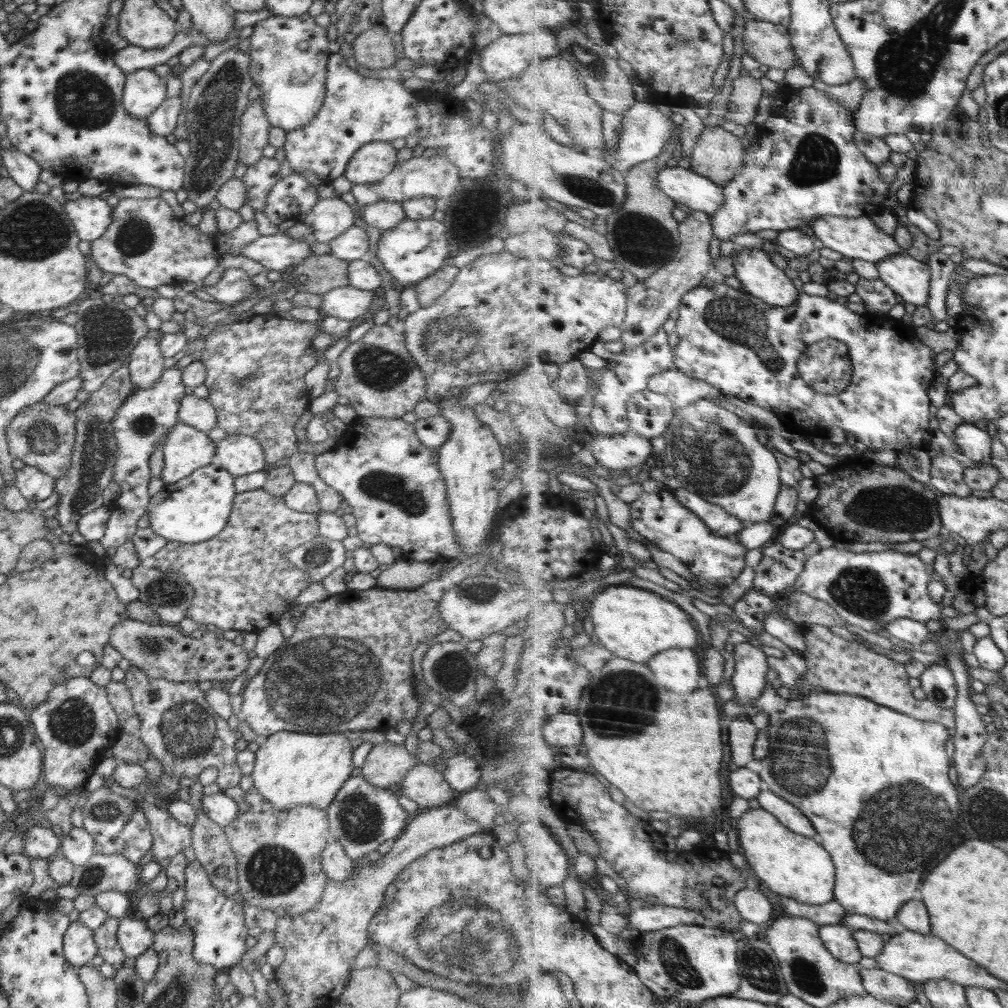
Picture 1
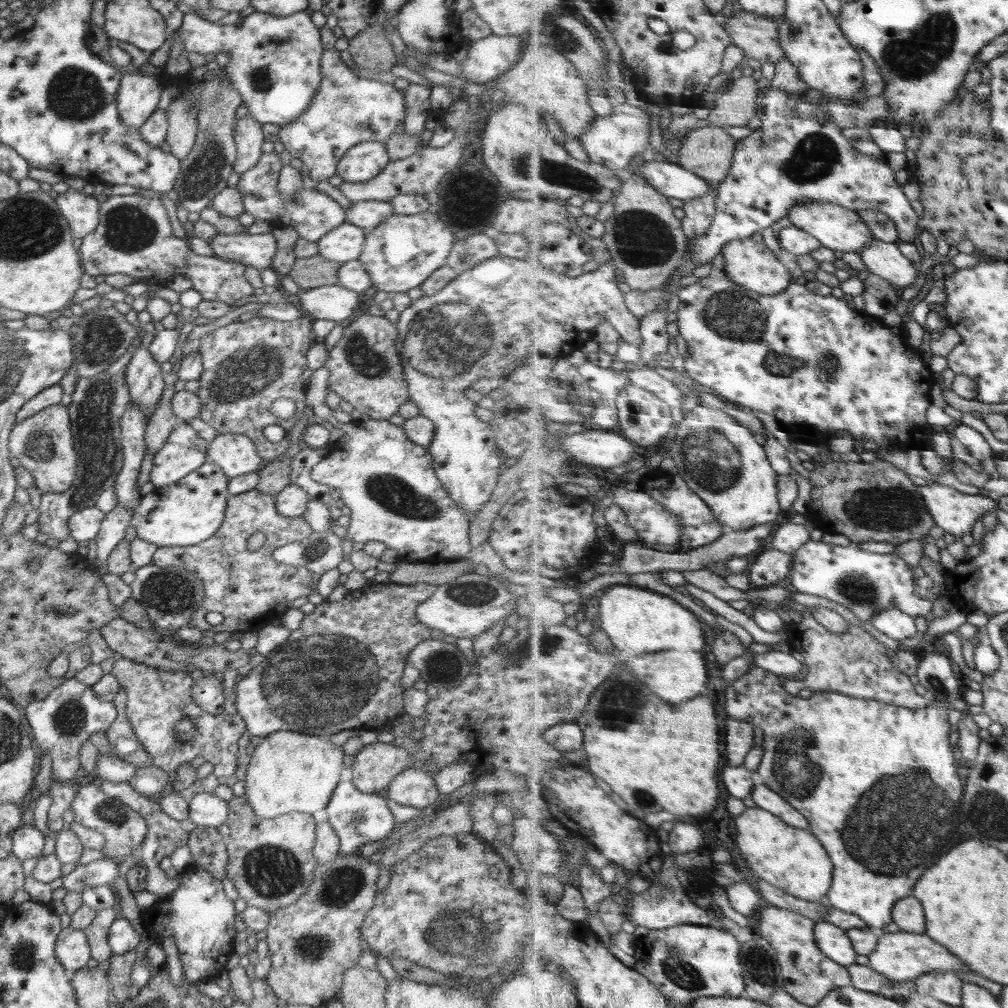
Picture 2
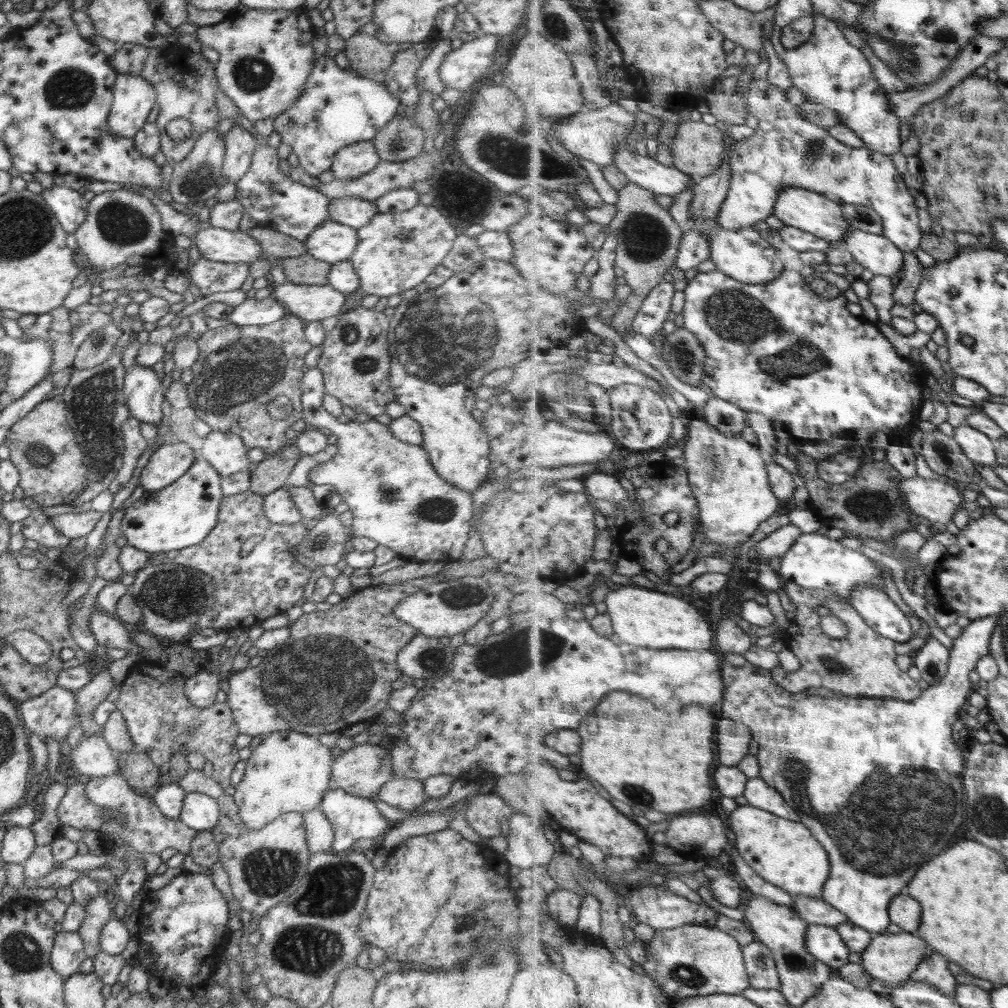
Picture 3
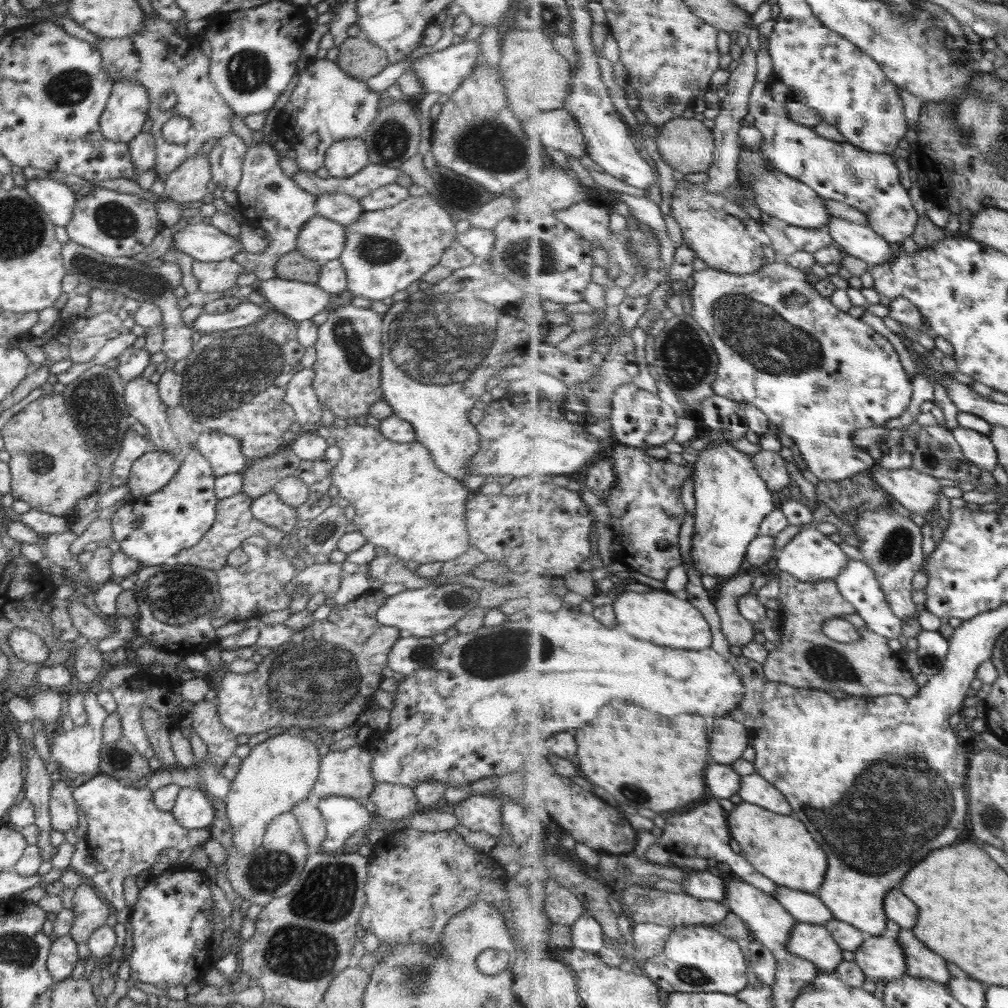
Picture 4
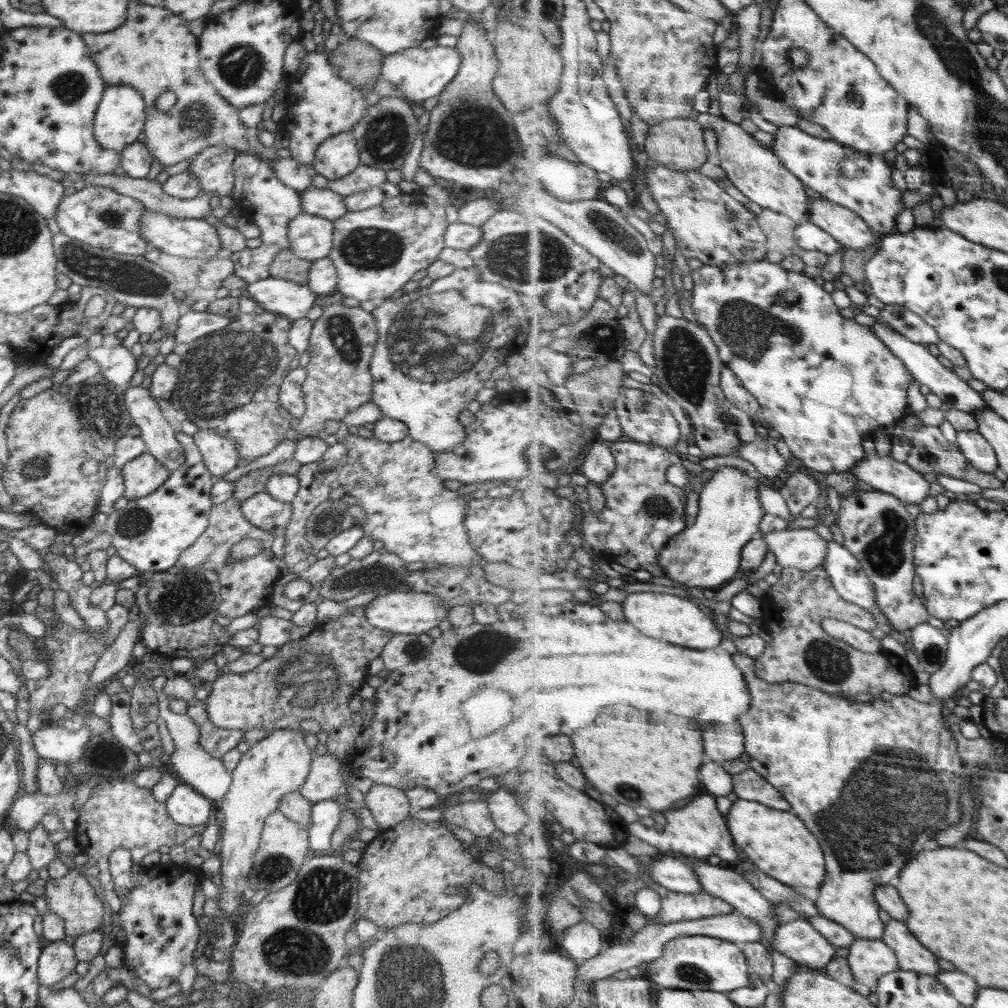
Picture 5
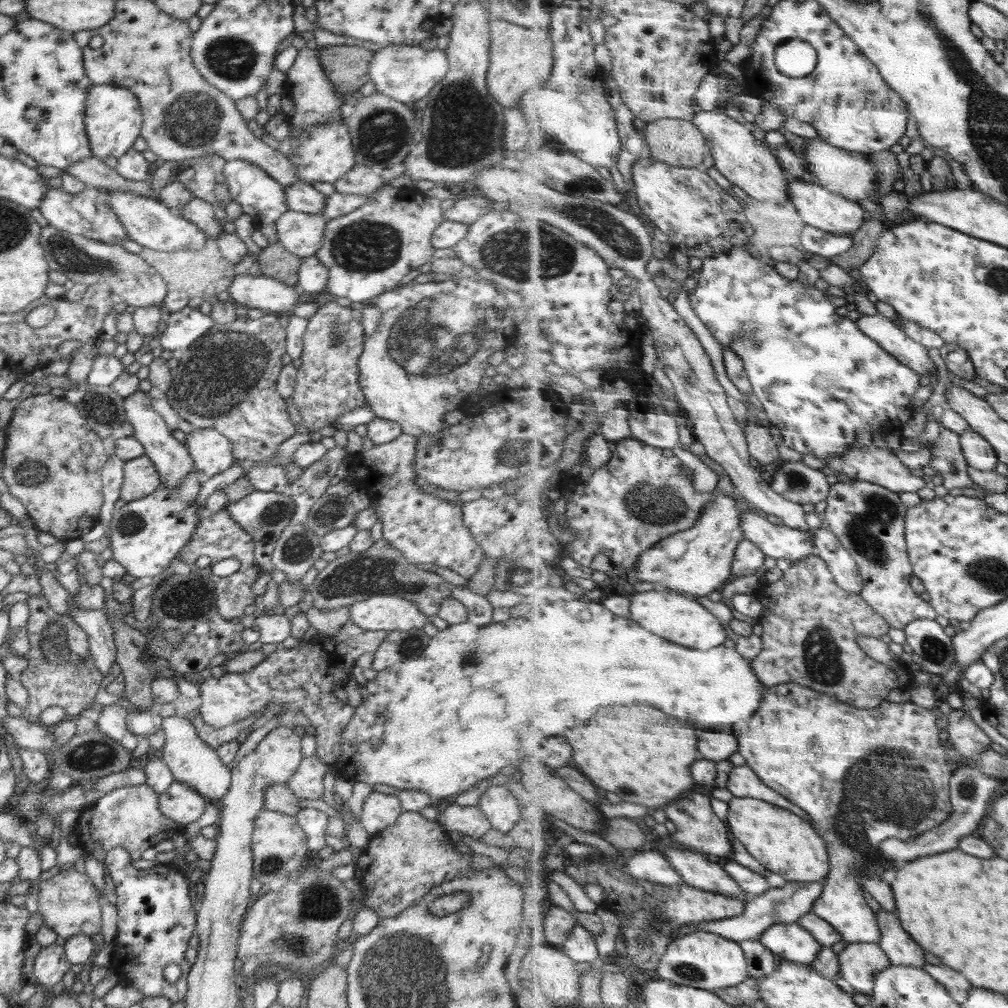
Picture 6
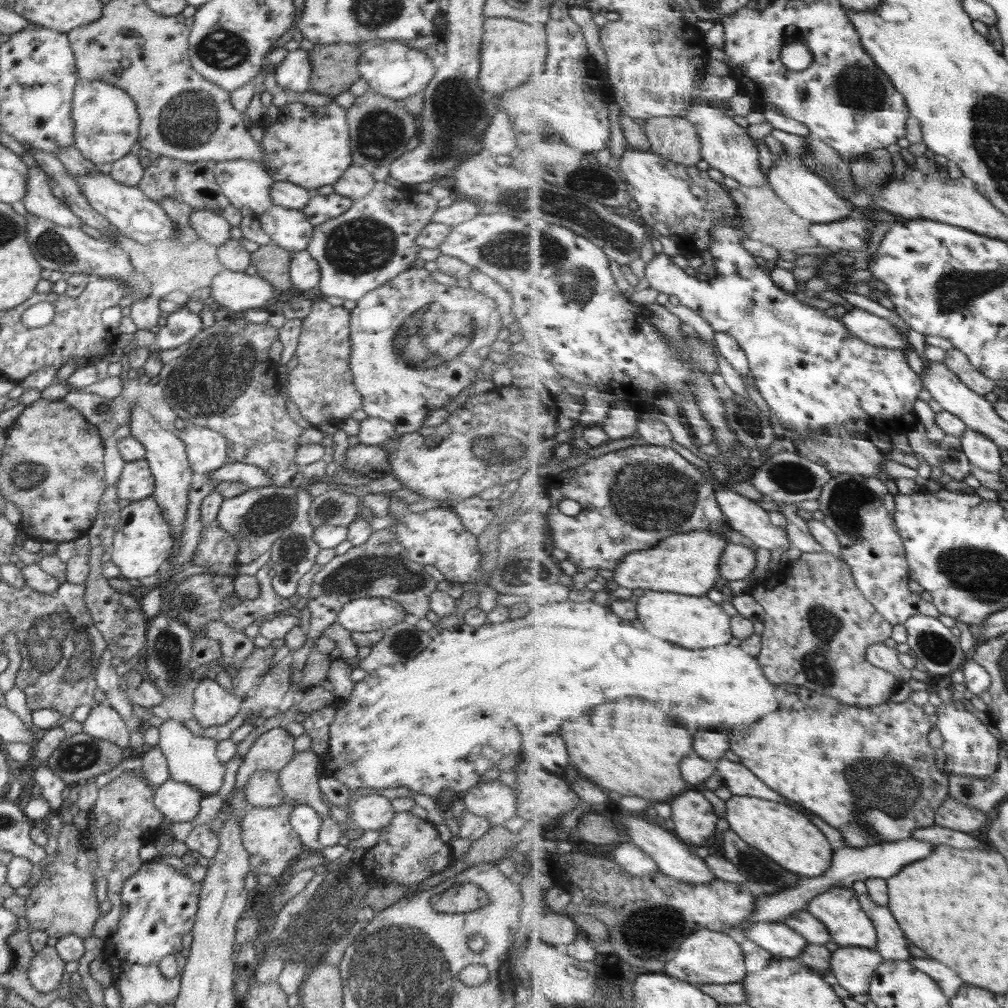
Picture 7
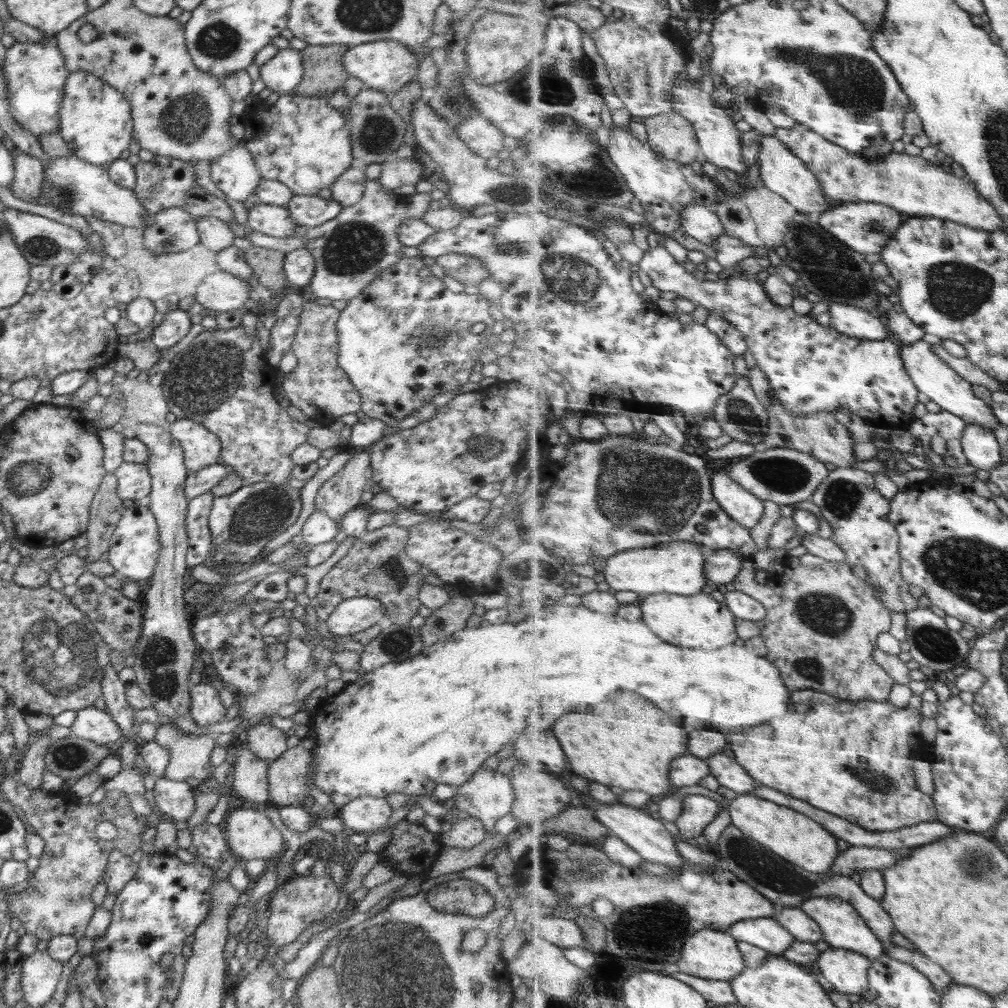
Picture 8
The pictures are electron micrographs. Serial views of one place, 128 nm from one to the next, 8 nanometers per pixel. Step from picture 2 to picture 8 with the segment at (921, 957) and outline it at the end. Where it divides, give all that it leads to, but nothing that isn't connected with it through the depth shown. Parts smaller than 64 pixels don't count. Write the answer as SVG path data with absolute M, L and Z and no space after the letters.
M829 948L819 958L823 976L836 991L862 995L871 987L869 973L874 960L855 950Z

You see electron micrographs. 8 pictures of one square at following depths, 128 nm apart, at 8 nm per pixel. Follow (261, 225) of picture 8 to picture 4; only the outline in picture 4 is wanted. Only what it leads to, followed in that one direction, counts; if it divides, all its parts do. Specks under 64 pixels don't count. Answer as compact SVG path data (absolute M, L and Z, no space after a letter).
M319 215L304 223L297 235L296 250L321 263L337 259L344 250L345 226Z

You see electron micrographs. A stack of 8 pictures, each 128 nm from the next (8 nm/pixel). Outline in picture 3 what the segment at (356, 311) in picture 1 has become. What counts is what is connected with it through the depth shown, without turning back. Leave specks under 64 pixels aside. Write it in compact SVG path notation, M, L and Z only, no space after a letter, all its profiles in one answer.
M292 282L272 285L274 290L271 292L281 305L287 310L288 315L294 315L307 322L321 321L328 316L338 316L342 312L342 305L346 302L346 293L340 292L329 285L296 285Z

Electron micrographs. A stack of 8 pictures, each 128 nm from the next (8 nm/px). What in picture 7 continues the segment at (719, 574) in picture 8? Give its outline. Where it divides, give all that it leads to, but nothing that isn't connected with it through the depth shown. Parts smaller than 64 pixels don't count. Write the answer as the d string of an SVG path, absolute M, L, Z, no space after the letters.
M730 543L721 562L721 576L727 580L744 580L758 566L756 550L743 544Z

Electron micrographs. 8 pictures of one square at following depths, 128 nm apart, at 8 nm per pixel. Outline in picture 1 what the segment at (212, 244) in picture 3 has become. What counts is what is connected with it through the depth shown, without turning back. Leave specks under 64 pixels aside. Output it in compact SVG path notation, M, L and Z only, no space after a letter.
M286 233L260 235L255 241L241 246L240 256L246 256L260 262L268 271L277 271L286 275L299 262L311 254L310 240L298 241Z

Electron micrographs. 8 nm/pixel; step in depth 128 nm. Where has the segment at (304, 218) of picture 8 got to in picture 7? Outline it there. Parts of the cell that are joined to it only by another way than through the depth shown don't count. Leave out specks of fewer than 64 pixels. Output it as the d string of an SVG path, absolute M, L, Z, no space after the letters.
M335 193L329 196L314 194L310 198L310 202L306 204L306 208L302 208L301 212L306 215L306 219L310 224L321 225L332 218L337 218L344 214L352 204L353 201L351 199Z

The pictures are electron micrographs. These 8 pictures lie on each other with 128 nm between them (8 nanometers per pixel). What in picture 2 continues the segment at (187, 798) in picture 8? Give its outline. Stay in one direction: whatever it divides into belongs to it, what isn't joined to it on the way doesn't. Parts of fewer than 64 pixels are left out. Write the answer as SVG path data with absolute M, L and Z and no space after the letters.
M214 792L196 793L188 803L189 819L198 827L216 829L226 822L228 803L218 798Z

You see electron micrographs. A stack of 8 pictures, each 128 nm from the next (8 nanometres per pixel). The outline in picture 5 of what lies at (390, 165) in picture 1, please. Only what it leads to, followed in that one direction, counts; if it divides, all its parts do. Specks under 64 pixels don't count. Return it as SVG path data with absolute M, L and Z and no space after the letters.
M344 132L326 138L316 150L311 166L316 173L334 181L350 175L361 165L360 151L351 132Z

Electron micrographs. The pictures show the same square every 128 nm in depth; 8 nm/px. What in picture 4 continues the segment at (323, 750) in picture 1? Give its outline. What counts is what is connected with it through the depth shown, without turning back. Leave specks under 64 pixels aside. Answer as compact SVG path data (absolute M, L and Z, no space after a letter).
M281 733L254 746L241 760L240 770L223 799L233 846L242 854L253 852L263 843L263 836L273 818L290 811L297 802L309 800L313 782L320 774L320 760L316 745L298 733Z

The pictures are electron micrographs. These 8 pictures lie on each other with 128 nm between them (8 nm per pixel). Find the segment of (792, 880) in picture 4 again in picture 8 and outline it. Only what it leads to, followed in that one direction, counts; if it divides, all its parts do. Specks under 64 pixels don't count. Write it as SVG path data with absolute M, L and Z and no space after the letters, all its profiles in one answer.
M739 794L729 803L728 809L732 822L748 836L810 872L826 874L839 860L838 837L810 815L754 794Z

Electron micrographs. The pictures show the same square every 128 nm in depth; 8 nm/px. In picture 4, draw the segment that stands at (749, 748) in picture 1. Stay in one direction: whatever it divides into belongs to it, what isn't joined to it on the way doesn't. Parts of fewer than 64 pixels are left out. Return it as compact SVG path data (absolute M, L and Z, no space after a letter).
M734 718L716 720L716 728L712 734L712 756L716 762L730 764L744 759L751 741L751 731L743 722Z

